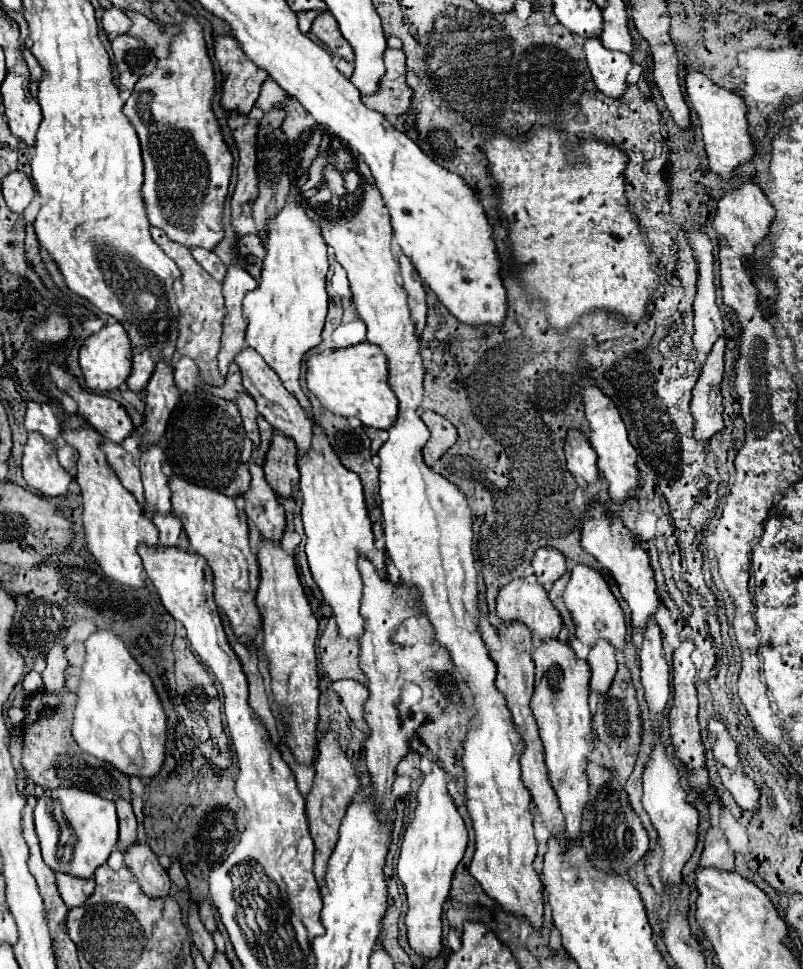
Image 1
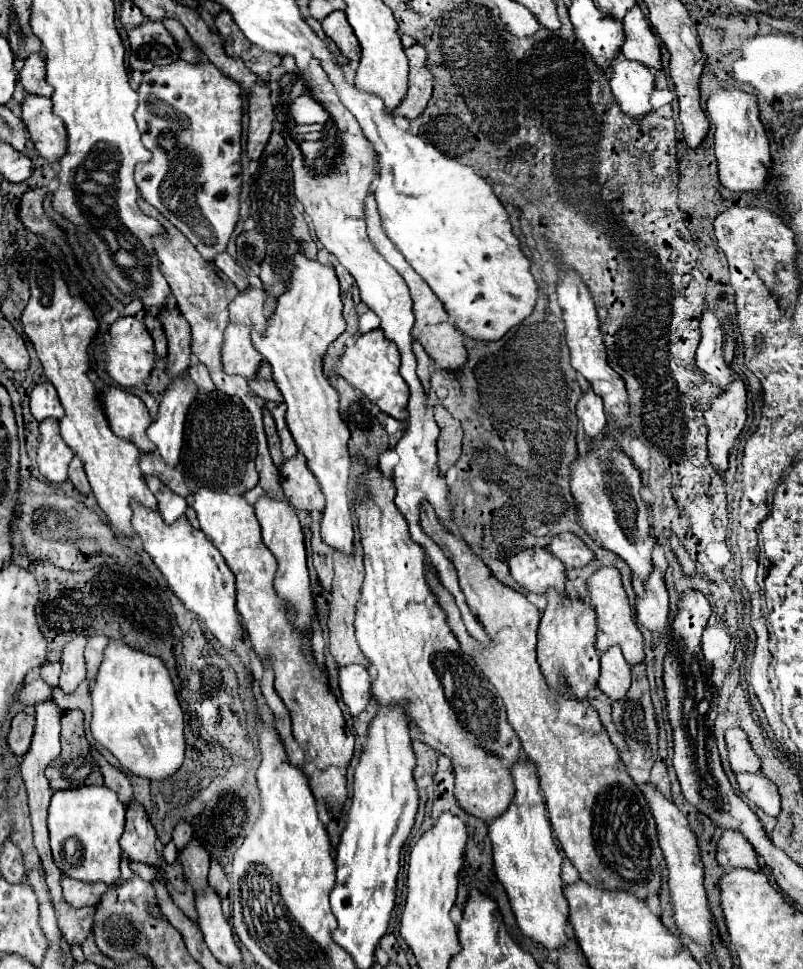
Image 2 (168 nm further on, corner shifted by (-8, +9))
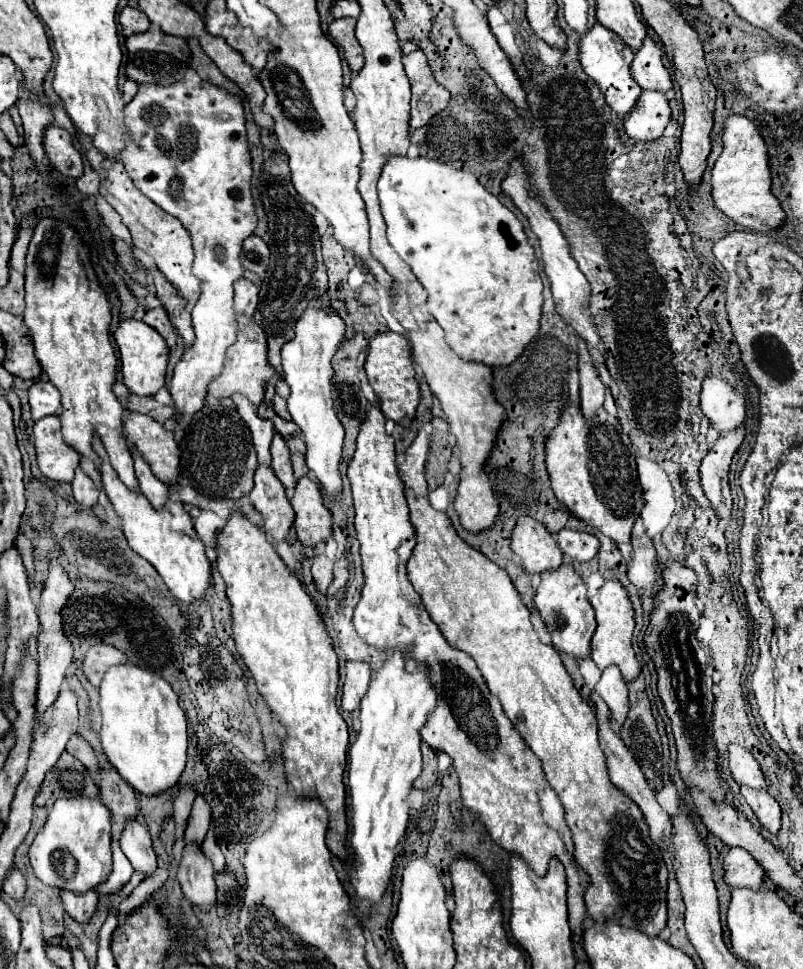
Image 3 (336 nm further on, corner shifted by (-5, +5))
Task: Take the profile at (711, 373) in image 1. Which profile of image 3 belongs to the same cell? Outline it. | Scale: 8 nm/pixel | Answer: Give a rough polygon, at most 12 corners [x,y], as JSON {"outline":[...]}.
{"outline":[[745,428],[717,438],[701,462],[701,486],[715,514],[731,518],[727,474]]}

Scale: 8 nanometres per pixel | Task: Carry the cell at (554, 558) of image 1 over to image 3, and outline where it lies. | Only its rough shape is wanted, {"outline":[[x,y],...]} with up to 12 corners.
{"outline":[[579,530],[557,534],[573,562],[587,562],[599,550],[597,536]]}

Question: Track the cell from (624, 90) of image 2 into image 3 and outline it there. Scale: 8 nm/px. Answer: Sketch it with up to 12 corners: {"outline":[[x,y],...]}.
{"outline":[[643,92],[623,126],[629,138],[663,136],[671,108],[659,92]]}

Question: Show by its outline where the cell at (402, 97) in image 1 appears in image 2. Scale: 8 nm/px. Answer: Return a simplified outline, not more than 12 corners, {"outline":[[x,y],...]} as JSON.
{"outline":[[420,44],[404,48],[410,60],[408,92],[394,116],[416,118],[432,96],[432,74]]}

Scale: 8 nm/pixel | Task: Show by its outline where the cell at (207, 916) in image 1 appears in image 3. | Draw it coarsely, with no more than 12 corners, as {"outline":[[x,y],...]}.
{"outline":[[215,822],[203,840],[205,856],[217,872],[225,868],[225,856],[219,848]]}

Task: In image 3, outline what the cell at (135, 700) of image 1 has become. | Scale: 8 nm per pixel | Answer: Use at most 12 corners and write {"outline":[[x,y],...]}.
{"outline":[[135,664],[101,682],[101,744],[137,792],[171,790],[187,722]]}

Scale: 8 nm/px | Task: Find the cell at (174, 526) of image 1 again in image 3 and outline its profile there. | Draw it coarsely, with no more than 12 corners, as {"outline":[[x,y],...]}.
{"outline":[[135,448],[135,474],[139,490],[155,508],[169,500],[169,488],[155,478]]}

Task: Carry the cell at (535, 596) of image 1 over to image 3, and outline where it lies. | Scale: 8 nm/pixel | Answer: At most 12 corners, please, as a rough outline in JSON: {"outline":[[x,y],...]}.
{"outline":[[531,516],[513,528],[511,550],[527,572],[563,560],[557,538]]}

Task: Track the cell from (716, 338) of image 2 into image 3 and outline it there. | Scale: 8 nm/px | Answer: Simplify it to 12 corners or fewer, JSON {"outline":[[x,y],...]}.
{"outline":[[709,374],[701,410],[717,434],[737,430],[745,400]]}

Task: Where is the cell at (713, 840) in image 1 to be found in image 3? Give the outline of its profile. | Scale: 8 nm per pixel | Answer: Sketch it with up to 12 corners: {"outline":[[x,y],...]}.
{"outline":[[743,848],[725,856],[731,888],[759,890],[765,872]]}

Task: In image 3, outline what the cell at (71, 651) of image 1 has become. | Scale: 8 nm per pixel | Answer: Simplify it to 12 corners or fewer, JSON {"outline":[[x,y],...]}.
{"outline":[[109,644],[91,646],[83,670],[93,686],[127,656]]}

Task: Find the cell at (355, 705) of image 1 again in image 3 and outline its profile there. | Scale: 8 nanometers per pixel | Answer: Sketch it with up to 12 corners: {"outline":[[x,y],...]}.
{"outline":[[347,662],[343,710],[353,712],[367,692],[371,668]]}

